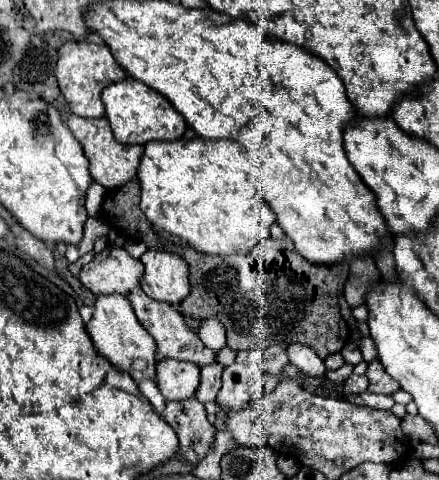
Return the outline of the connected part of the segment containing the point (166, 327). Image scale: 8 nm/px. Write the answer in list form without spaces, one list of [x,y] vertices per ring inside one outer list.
[[[134,288],[130,294],[128,294],[128,300],[136,312],[136,318],[140,320],[140,324],[148,330],[148,334],[154,338],[156,342],[156,350],[164,356],[164,358],[174,358],[174,360],[184,360],[184,362],[192,362],[196,366],[208,366],[208,364],[214,364],[218,362],[216,360],[216,352],[208,350],[200,338],[196,336],[196,332],[192,332],[184,318],[180,316],[180,312],[176,312],[170,304],[166,302],[154,302],[152,298],[148,298],[140,288]]]

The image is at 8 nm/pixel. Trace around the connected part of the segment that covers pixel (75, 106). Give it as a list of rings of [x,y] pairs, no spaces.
[[[72,40],[64,42],[58,50],[58,62],[56,62],[56,80],[58,88],[64,94],[72,114],[82,118],[102,118],[104,116],[104,104],[100,100],[100,92],[106,88],[106,84],[124,80],[126,72],[122,66],[116,64],[112,58],[110,48],[106,44],[96,44],[88,40]]]

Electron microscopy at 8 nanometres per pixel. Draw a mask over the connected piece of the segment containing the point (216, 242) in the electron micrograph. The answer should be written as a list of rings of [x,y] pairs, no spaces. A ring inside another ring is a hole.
[[[172,140],[172,142],[148,142],[144,146],[142,160],[138,164],[138,180],[140,180],[140,208],[146,218],[152,222],[156,230],[166,230],[182,240],[186,240],[192,248],[204,254],[248,254],[262,238],[270,236],[270,226],[276,222],[274,212],[260,198],[256,188],[240,178],[240,162],[244,148],[232,140]]]

